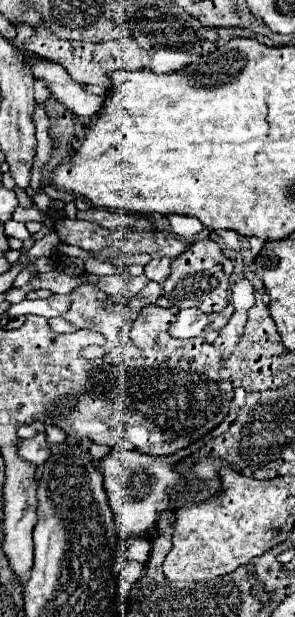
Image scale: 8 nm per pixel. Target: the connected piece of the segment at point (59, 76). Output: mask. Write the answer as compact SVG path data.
M36 60L36 66L32 68L32 74L46 82L52 96L62 102L68 110L72 110L76 116L82 118L94 118L102 112L104 100L100 96L88 94L82 84L72 80L64 68L52 60Z

